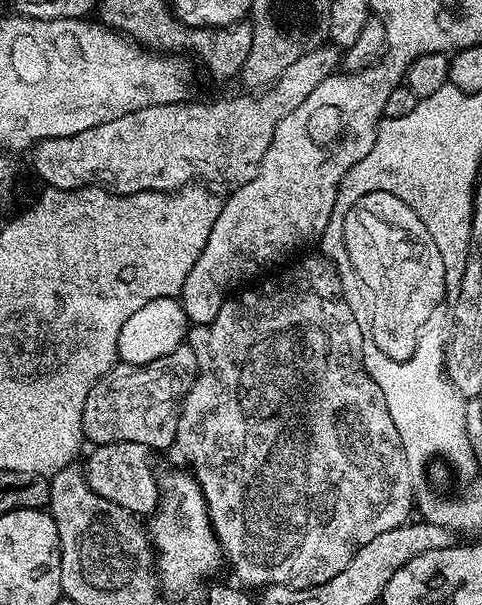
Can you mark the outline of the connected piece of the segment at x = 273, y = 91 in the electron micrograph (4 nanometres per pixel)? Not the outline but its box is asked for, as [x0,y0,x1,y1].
[32,45,343,195]

